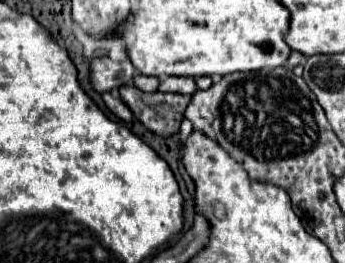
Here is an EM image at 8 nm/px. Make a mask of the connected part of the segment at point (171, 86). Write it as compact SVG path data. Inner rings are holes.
M164 76L160 78L158 92L172 92L172 94L192 94L196 90L194 78L180 78L180 76Z

